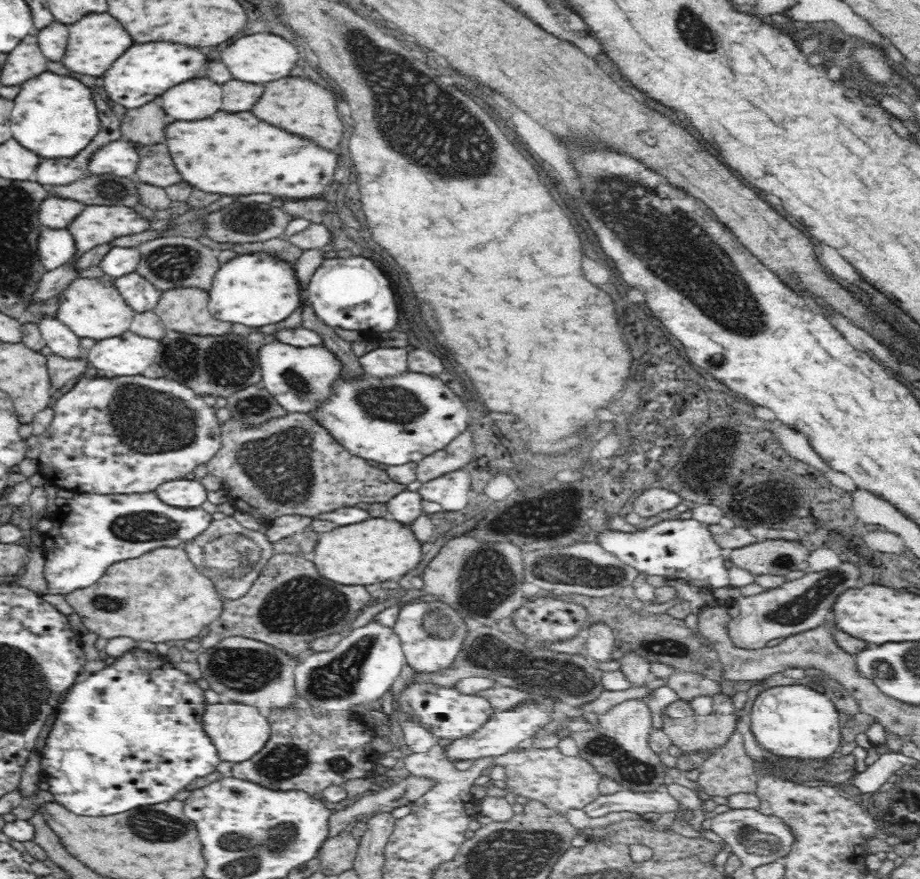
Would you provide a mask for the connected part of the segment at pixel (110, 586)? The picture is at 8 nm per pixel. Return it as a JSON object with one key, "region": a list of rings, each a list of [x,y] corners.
{"region":[[[161,547],[146,558],[110,565],[98,582],[65,594],[67,603],[81,618],[90,633],[102,638],[128,636],[134,641],[168,642],[194,640],[222,612],[223,600],[214,586],[190,557],[179,547]]]}

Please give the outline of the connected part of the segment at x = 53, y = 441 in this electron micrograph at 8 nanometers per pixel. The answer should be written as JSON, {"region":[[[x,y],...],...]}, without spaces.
{"region":[[[96,376],[96,378],[80,377],[74,381],[73,388],[56,400],[52,410],[54,419],[47,430],[39,435],[40,453],[39,473],[42,474],[47,482],[54,487],[69,489],[75,493],[94,493],[94,494],[134,494],[152,492],[158,486],[166,482],[184,479],[187,474],[201,464],[207,464],[221,447],[221,425],[216,417],[217,411],[212,406],[208,406],[202,399],[185,383],[176,382],[166,376],[162,378],[152,378],[147,376],[118,376],[108,378]]]}

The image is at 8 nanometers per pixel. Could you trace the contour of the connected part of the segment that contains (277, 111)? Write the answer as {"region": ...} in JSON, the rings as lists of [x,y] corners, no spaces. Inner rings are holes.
{"region":[[[290,76],[282,78],[282,82],[268,82],[252,114],[256,118],[262,118],[264,122],[274,122],[274,126],[282,126],[282,130],[294,130],[294,134],[306,134],[306,138],[322,142],[326,150],[334,150],[342,138],[344,124],[338,120],[334,96],[310,80]]]}

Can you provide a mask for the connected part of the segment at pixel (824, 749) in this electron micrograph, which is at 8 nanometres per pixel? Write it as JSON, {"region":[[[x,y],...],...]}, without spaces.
{"region":[[[775,686],[761,692],[747,717],[759,746],[780,759],[824,759],[834,756],[840,745],[839,712],[820,692],[806,686]]]}

